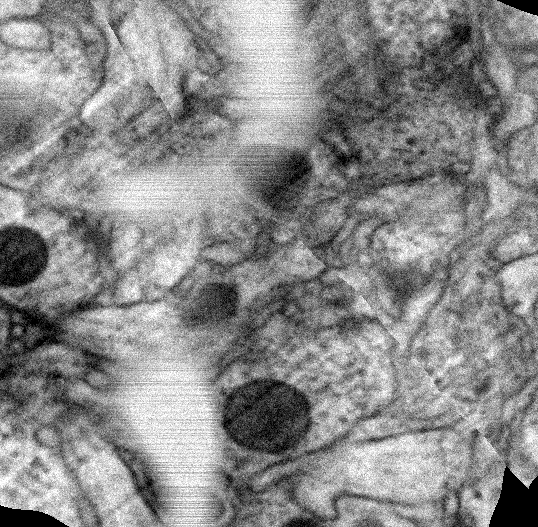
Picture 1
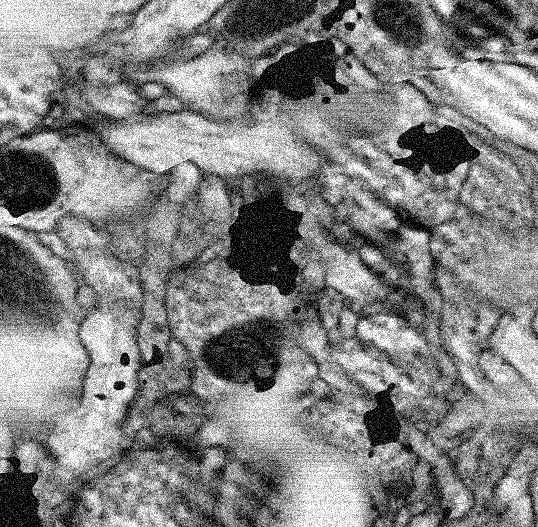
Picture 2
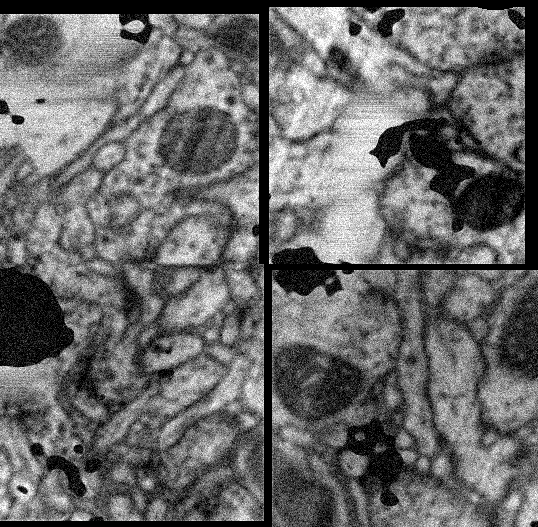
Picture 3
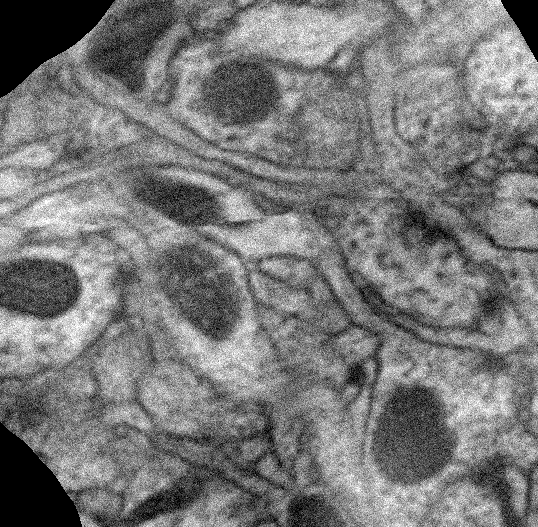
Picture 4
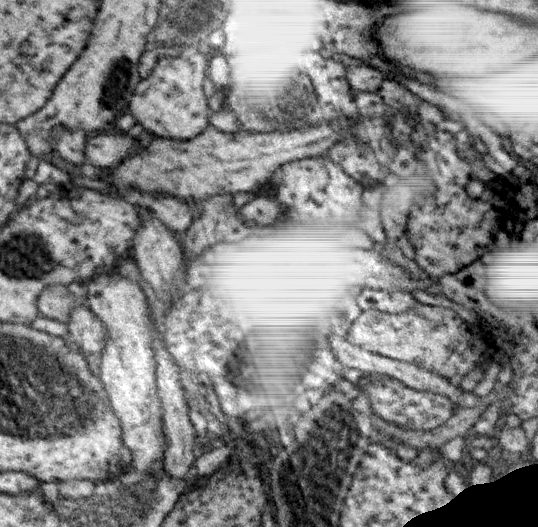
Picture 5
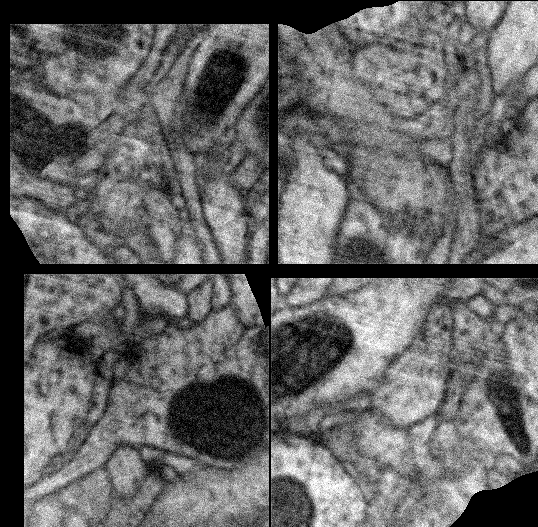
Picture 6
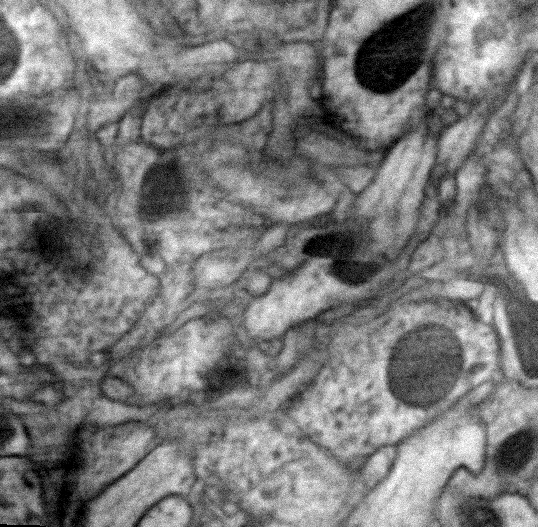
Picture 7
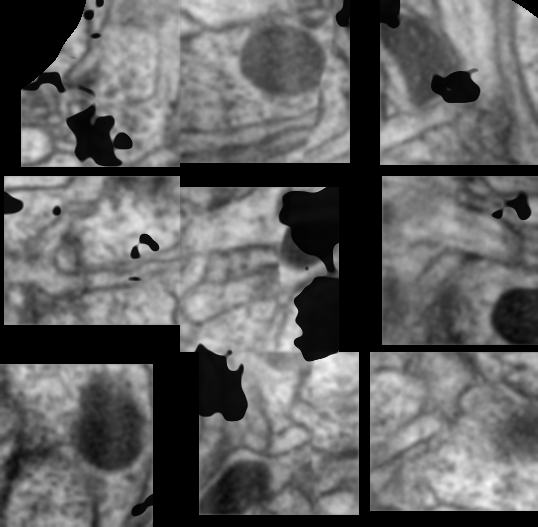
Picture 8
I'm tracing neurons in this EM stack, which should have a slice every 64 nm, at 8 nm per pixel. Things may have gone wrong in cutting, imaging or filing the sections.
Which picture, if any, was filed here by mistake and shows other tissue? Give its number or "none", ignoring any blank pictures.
none

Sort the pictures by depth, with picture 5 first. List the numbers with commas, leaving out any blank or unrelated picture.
5, 3, 2, 1, 7, 8, 4, 6

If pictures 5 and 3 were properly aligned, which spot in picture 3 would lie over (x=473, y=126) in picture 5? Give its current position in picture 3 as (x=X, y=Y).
(x=11, y=195)

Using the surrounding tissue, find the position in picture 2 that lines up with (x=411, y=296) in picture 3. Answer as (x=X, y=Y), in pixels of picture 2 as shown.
(x=155, y=264)

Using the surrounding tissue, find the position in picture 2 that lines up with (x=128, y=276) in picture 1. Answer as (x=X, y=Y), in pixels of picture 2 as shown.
(x=178, y=187)

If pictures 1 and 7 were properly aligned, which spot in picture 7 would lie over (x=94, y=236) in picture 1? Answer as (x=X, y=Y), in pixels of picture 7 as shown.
(x=326, y=118)

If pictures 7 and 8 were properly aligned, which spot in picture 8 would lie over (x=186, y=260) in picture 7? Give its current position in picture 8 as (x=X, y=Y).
(x=185, y=330)

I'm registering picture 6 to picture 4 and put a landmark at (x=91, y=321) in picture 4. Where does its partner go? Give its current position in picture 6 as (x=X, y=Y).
(x=321, y=467)

